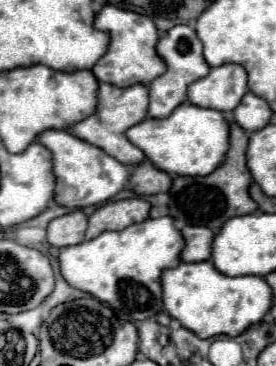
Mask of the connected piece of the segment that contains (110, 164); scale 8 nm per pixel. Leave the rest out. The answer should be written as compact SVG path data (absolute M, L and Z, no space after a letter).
M45 130L41 132L41 136L37 136L37 142L49 148L53 156L53 174L57 178L57 190L53 200L59 206L85 208L85 206L107 202L119 190L123 190L123 186L129 180L129 174L131 174L129 166L117 162L109 154L101 152L101 148L87 144L85 140L73 136L67 130Z

